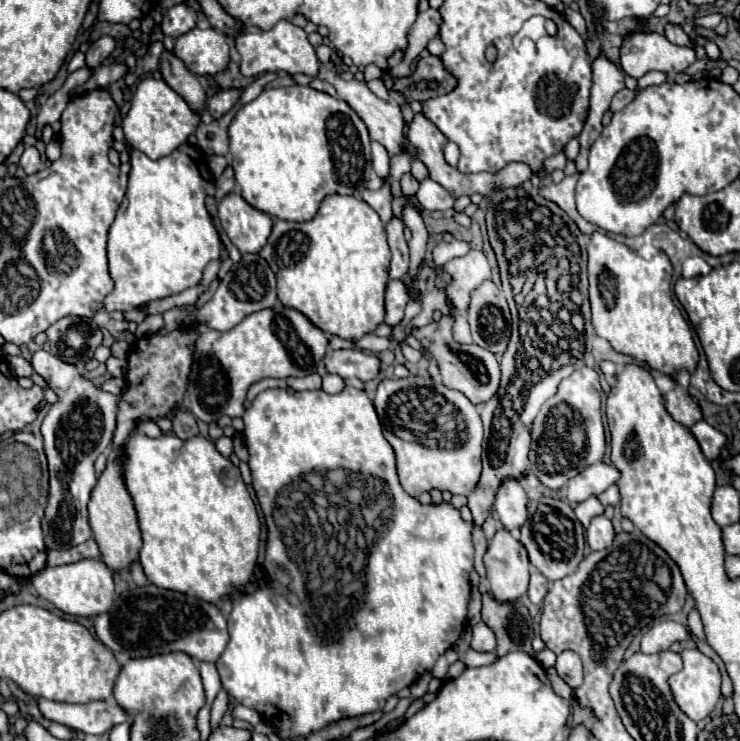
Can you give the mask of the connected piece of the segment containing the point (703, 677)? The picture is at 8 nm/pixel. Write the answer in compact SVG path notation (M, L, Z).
M697 648L683 650L681 658L683 658L683 670L669 678L669 686L671 686L673 698L679 704L679 708L691 720L701 722L713 712L713 708L717 706L717 702L721 698L721 672L719 672L719 666Z

